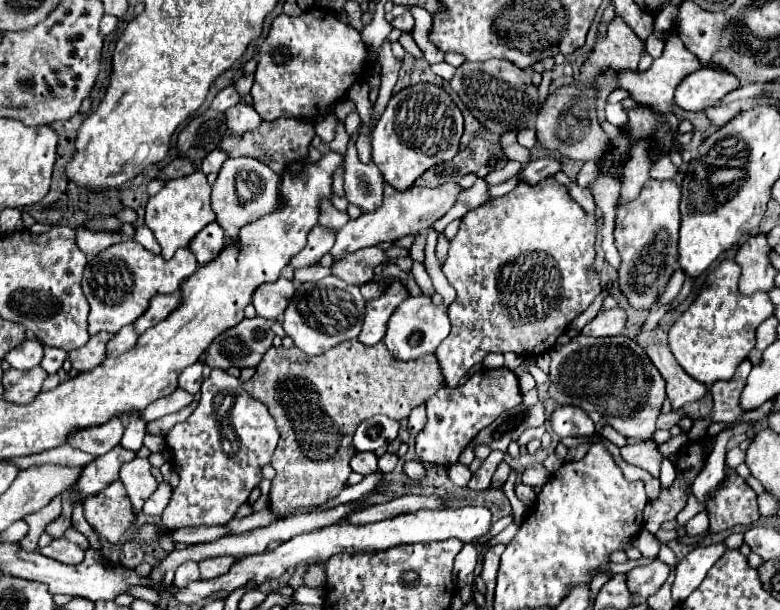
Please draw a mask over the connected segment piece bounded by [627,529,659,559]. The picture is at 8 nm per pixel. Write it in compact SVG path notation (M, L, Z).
M647 529L639 531L639 533L637 533L637 537L633 537L633 541L629 541L629 545L627 545L627 547L631 547L631 545L639 547L641 555L643 555L643 557L647 557L647 559L655 559L655 557L657 557L659 543L655 541L655 537L653 537Z

